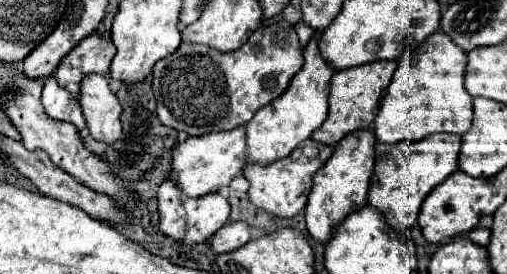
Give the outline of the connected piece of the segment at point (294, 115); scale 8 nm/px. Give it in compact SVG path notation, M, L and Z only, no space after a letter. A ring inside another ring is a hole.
M316 33L304 47L304 67L292 79L286 93L274 99L270 105L262 107L246 125L246 163L270 165L288 157L296 145L310 139L310 135L324 123L328 115L328 93L334 69L330 69L322 59L318 51L318 37L320 33Z

